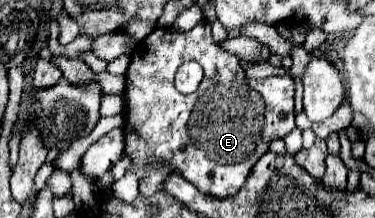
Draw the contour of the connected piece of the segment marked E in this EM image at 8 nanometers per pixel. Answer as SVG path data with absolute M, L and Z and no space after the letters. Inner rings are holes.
M200 22L188 32L176 32L174 28L154 28L132 52L132 62L126 70L126 110L124 110L124 156L130 158L126 172L132 172L142 180L152 168L172 168L192 182L200 192L214 198L228 198L236 194L252 166L268 150L268 144L276 138L284 138L294 126L294 82L290 74L268 76L262 80L248 78L240 60L226 50L218 50L212 38L210 24ZM184 60L196 60L204 68L204 78L196 92L184 96L174 88L174 74Z

